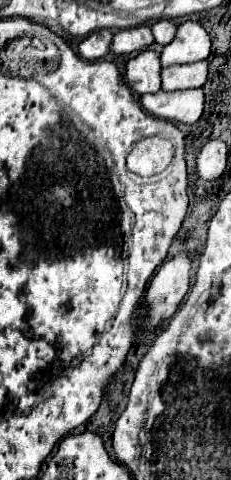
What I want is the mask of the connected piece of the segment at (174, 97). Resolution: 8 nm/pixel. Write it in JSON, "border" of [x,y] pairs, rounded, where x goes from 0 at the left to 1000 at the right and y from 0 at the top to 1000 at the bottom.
{"border":[[[688,188],[671,196],[610,200],[619,225],[706,250],[784,254],[784,258],[844,258],[879,238],[879,188],[766,188],[766,192],[714,192]]]}

